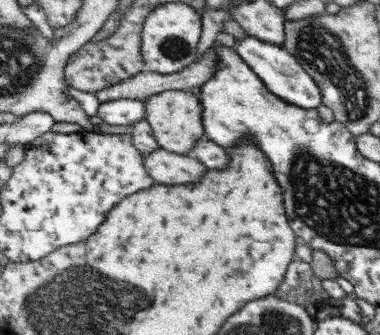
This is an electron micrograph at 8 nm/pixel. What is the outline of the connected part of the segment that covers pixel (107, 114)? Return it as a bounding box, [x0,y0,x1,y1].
[97,98,146,128]

